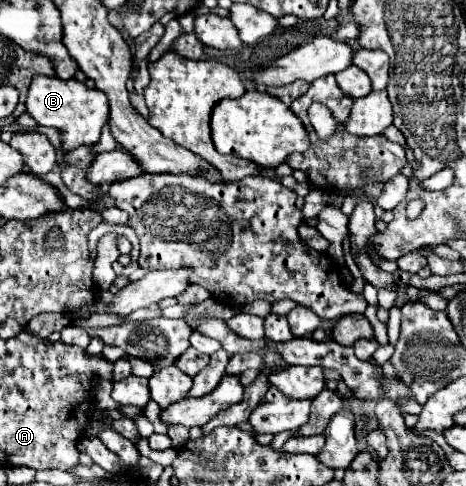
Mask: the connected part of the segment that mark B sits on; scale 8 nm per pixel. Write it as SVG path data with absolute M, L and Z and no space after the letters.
M45 75L33 77L25 107L27 113L37 121L37 125L55 127L61 131L61 145L65 151L77 149L81 145L95 145L109 117L109 105L103 91L89 89L85 83L79 83L77 79L63 81Z

